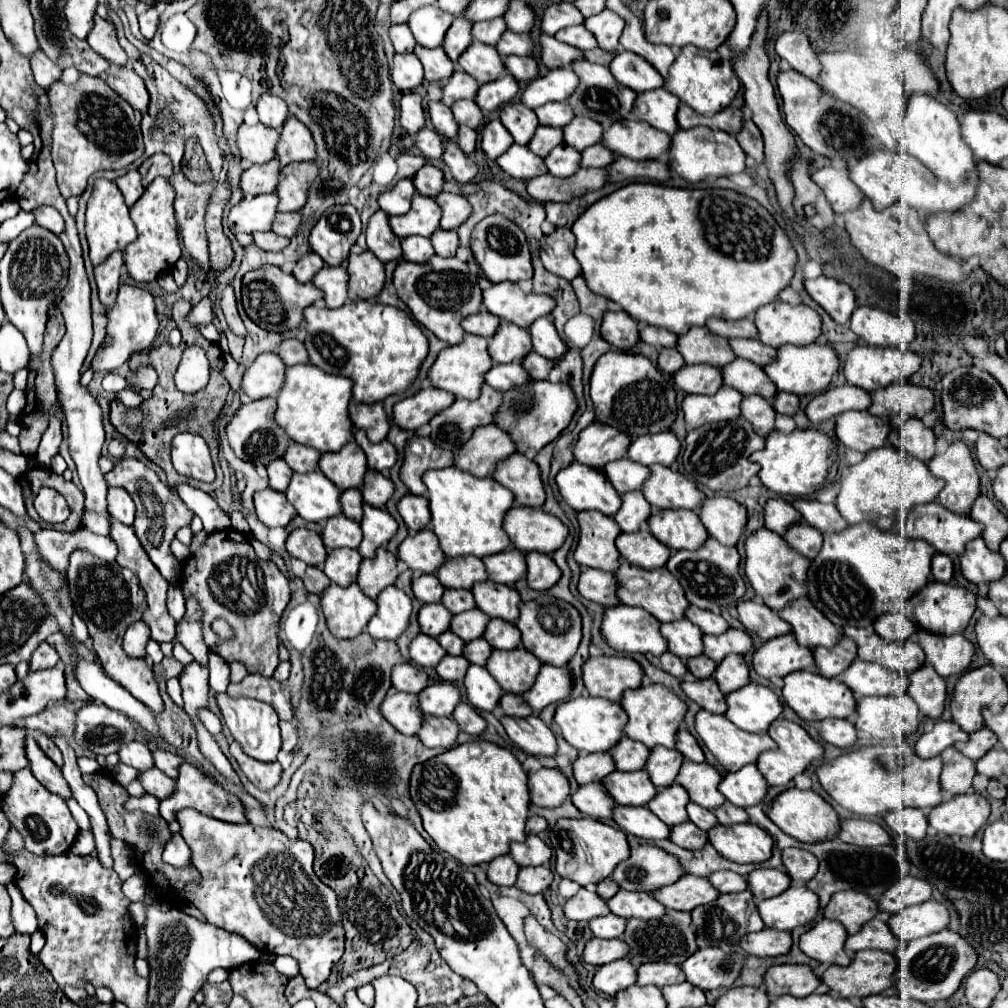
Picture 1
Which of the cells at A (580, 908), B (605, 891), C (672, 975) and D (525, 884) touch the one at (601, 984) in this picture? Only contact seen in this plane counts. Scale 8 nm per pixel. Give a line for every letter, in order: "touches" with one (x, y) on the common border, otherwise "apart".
A: apart
B: apart
C: touches (636, 976)
D: apart

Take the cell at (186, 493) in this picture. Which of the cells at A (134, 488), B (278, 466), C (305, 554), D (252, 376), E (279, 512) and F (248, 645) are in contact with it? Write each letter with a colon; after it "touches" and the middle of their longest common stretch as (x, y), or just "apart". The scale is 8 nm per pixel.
A: touches (183, 502)
B: apart
C: apart
D: apart
E: apart
F: touches (219, 530)

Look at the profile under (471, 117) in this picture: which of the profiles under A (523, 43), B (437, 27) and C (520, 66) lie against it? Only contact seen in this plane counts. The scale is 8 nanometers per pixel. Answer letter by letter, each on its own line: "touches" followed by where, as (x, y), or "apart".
A: apart
B: apart
C: apart

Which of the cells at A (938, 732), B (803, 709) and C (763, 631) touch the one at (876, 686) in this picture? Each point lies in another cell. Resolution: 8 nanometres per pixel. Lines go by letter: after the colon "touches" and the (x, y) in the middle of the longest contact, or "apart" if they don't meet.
A: apart
B: touches (849, 690)
C: apart

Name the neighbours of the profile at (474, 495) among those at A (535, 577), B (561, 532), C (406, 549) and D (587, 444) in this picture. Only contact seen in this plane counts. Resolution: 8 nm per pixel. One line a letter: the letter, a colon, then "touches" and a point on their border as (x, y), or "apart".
A: apart
B: touches (503, 528)
C: touches (438, 541)
D: apart

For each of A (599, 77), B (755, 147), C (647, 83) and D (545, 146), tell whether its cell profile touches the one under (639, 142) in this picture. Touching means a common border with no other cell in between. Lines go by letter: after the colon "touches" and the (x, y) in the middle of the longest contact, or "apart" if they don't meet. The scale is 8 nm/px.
A: touches (618, 121)
B: apart
C: apart
D: apart

